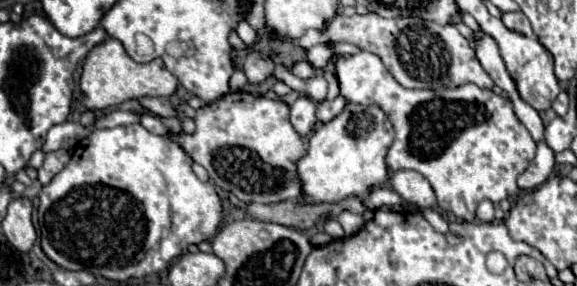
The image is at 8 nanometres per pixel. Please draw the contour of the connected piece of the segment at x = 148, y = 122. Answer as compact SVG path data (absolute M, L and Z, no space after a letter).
M142 114L142 116L140 116L140 124L142 124L148 132L152 132L152 134L166 134L166 132L168 132L158 118L148 116L148 114Z

